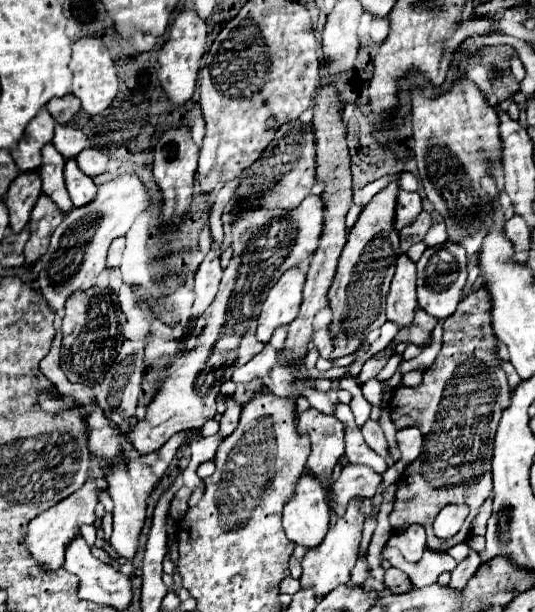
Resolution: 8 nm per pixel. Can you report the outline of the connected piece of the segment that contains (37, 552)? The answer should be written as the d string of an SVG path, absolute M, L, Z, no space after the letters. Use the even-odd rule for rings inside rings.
M94 465L92 477L86 479L82 489L78 489L76 493L72 493L64 501L56 503L54 507L42 511L40 515L36 515L28 523L24 545L26 545L28 553L30 553L30 557L38 563L40 569L44 569L46 573L56 573L64 565L64 551L66 551L66 547L70 545L70 541L74 541L80 535L80 527L86 521L96 521L94 507L98 503L98 499L96 499L96 491L98 489L106 489L106 481L102 481L102 469L98 469L98 465Z

